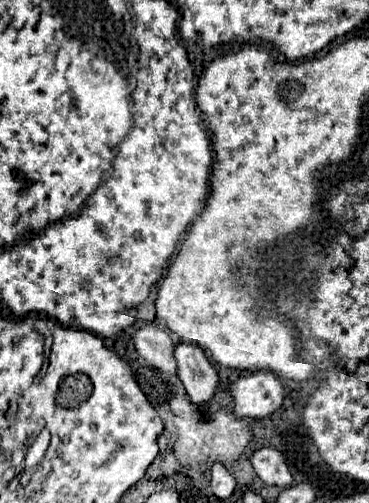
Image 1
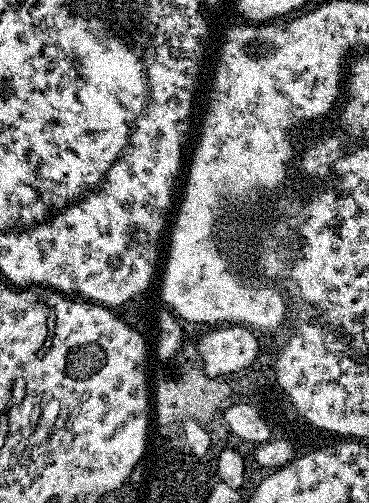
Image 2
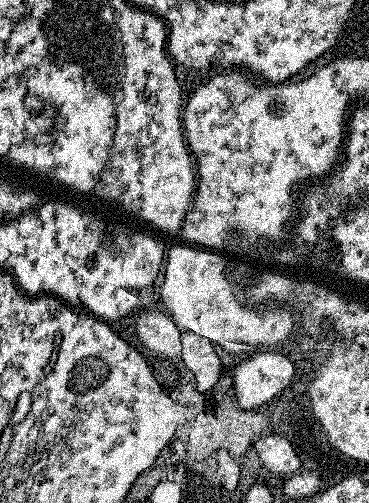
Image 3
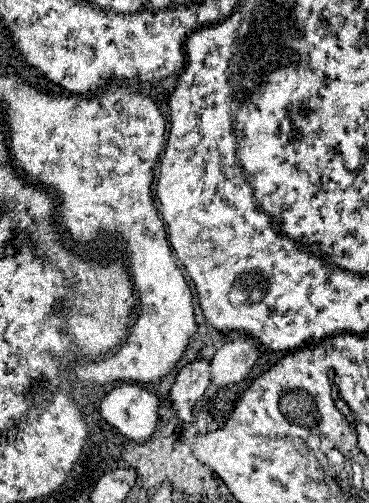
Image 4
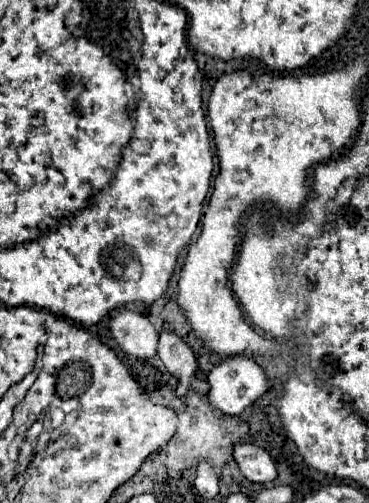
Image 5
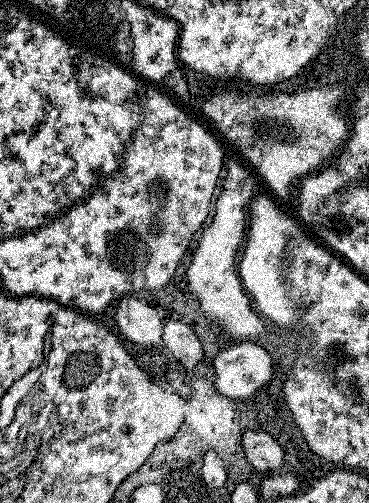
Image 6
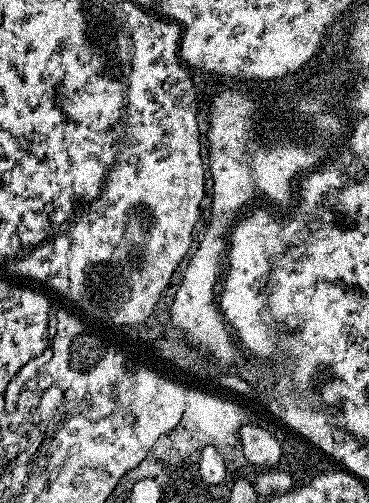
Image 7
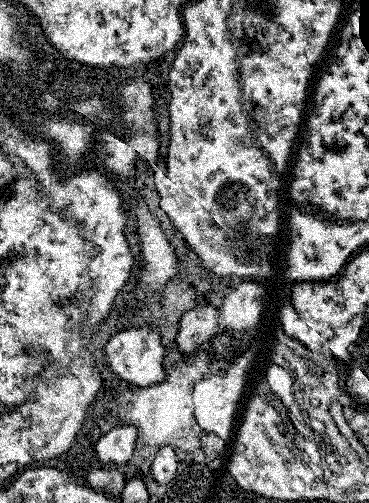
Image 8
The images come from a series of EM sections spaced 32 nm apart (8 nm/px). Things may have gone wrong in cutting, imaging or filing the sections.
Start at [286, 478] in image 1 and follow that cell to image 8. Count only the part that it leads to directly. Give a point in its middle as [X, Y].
[117, 447]

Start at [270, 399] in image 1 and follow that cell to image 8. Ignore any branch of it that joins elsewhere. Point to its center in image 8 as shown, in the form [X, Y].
[134, 357]

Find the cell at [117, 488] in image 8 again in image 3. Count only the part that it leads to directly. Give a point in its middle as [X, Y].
[306, 485]

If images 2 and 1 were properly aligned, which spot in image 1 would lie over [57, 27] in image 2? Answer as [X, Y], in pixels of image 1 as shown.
[54, 49]

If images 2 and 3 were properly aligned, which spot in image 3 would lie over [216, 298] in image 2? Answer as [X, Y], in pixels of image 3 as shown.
[224, 324]

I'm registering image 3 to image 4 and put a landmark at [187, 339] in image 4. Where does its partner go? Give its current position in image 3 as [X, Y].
[172, 300]

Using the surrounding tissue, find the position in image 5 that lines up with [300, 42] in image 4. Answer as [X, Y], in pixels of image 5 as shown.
[72, 16]

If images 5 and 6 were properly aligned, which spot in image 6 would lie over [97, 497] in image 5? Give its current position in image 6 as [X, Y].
[102, 489]

